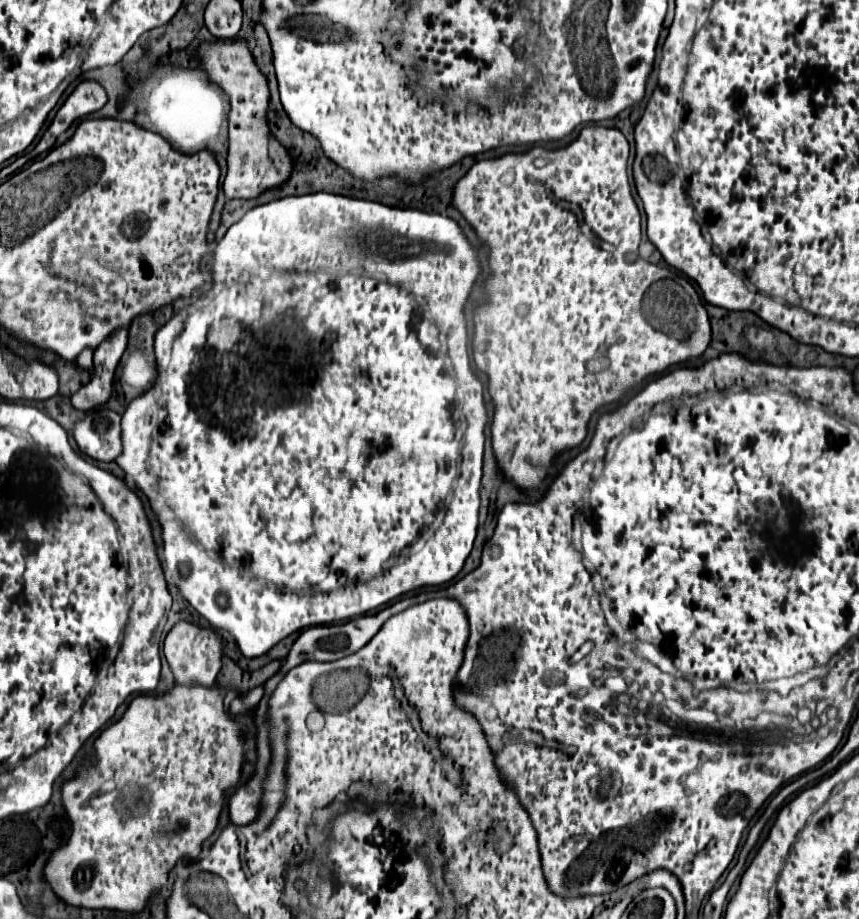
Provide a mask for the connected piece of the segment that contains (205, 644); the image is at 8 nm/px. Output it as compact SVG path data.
M179 622L165 638L165 658L179 686L213 686L215 676L221 668L221 640L211 630L203 630L195 624Z

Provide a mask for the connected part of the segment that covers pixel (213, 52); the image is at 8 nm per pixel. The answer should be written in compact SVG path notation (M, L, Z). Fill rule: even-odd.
M217 42L203 44L197 50L201 66L207 70L211 82L219 84L231 98L231 112L228 117L227 175L223 192L231 198L257 198L263 190L283 184L291 174L291 160L285 148L271 136L267 128L267 104L269 88L267 78L259 72L245 42Z

